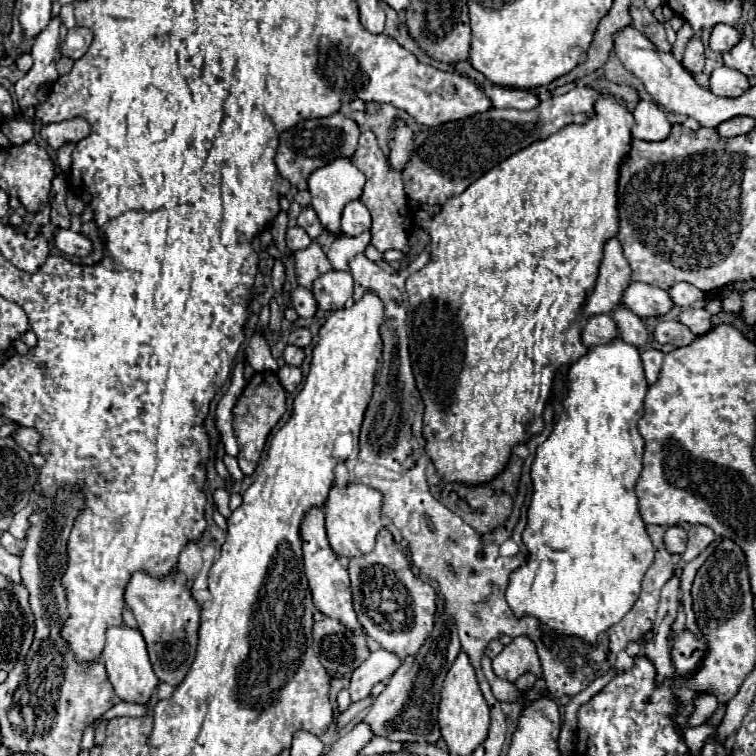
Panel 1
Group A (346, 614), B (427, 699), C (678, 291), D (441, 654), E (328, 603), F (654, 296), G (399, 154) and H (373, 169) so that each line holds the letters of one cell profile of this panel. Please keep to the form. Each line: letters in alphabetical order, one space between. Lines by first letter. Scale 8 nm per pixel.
A E
B D
C
F
G
H

